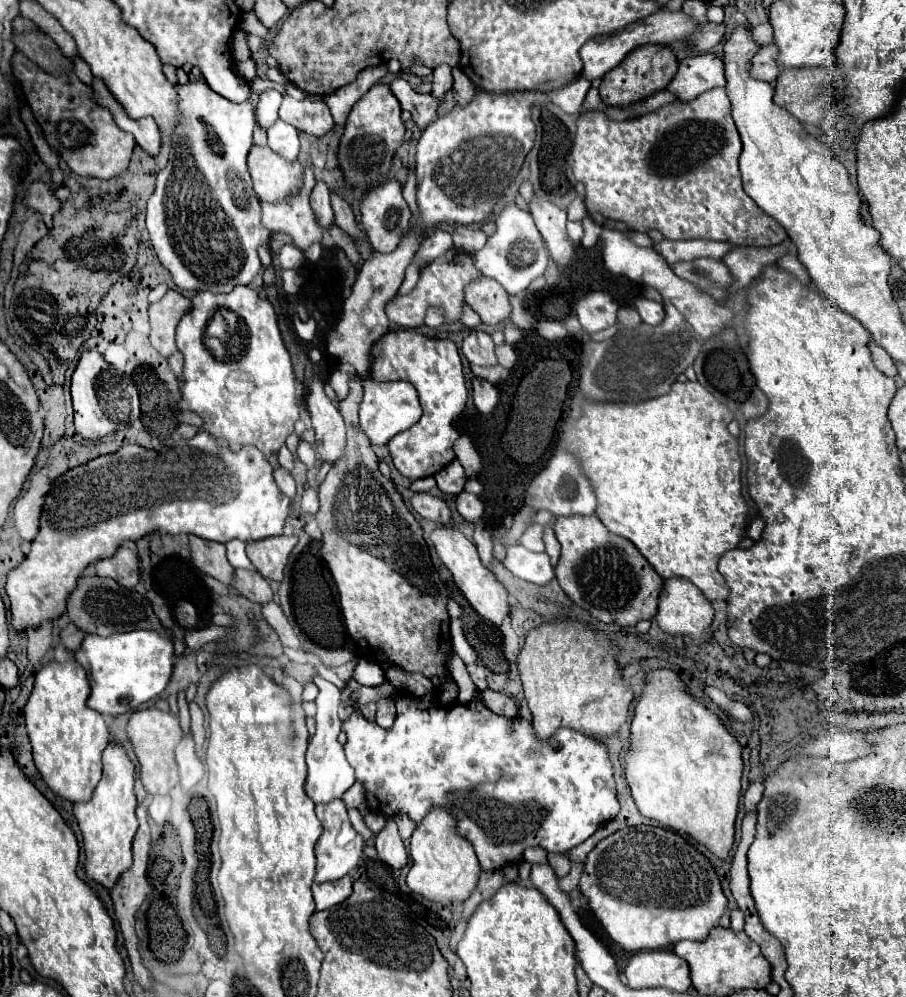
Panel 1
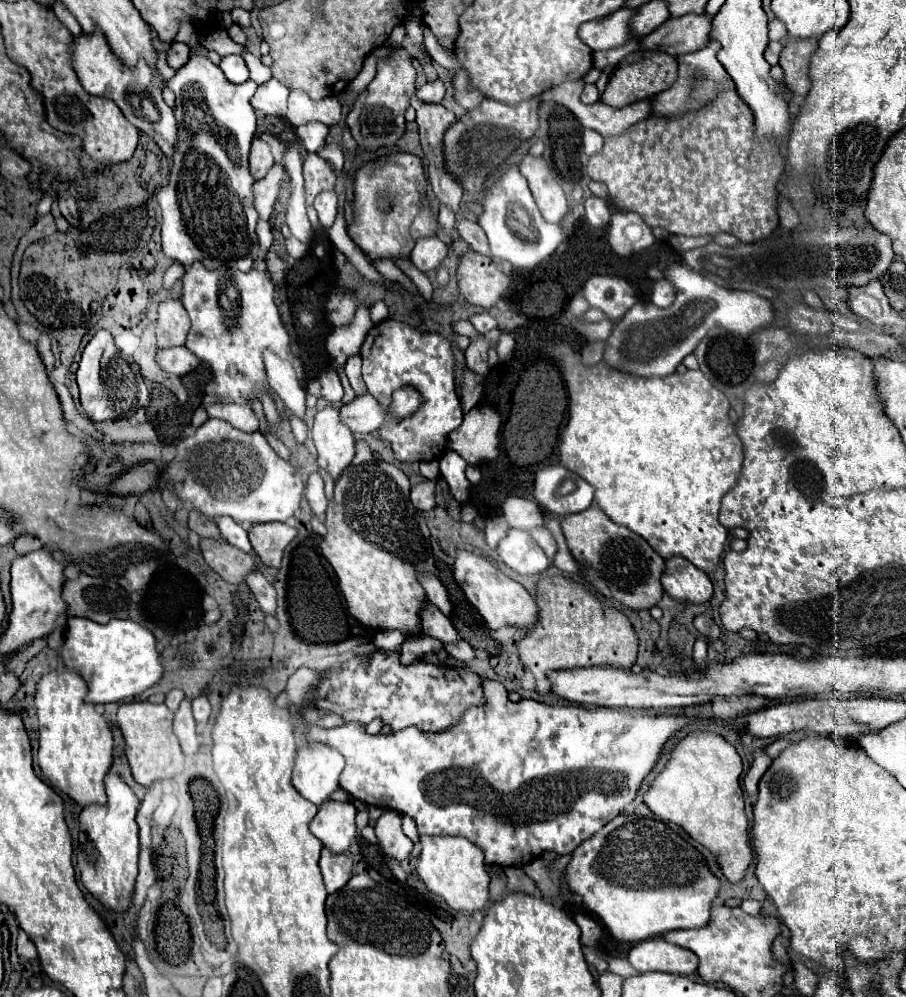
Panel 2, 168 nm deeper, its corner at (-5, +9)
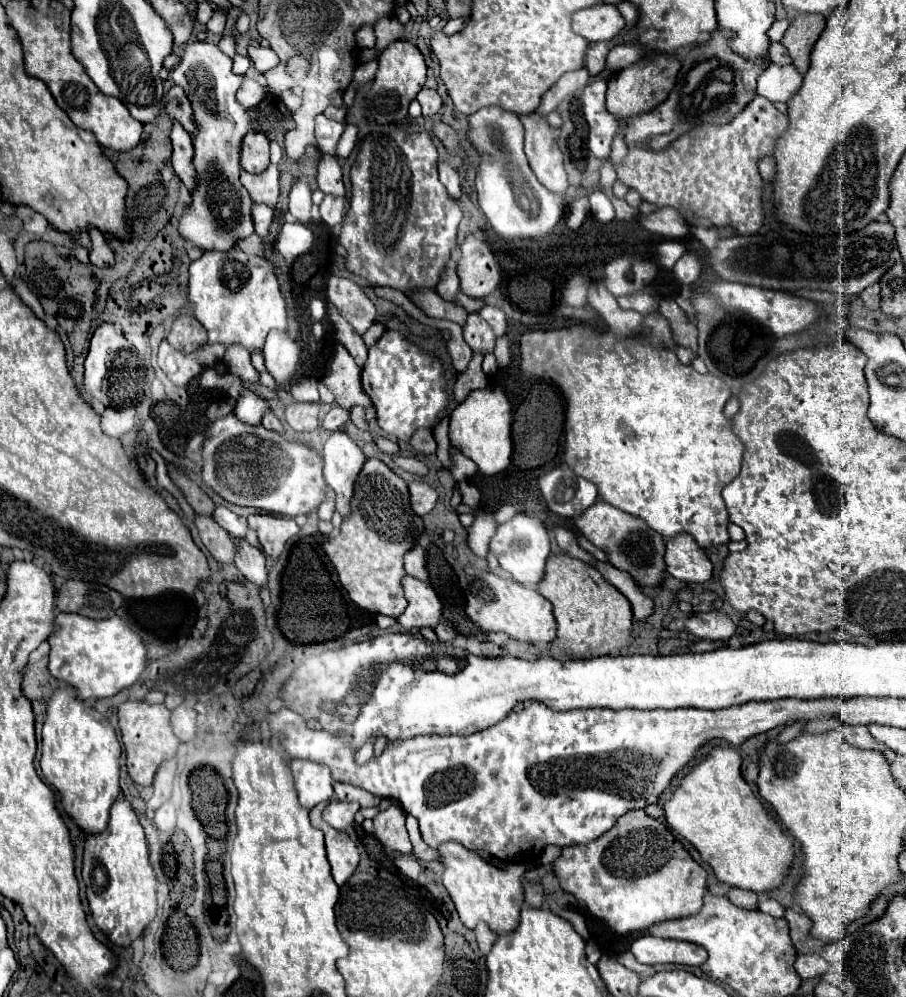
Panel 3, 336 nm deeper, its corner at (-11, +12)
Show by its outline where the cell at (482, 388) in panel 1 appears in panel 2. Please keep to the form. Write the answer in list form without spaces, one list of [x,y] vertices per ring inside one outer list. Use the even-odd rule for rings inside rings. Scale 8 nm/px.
[[[492,329],[486,335],[480,335],[476,339],[470,339],[468,349],[464,351],[466,355],[466,365],[476,371],[478,375],[488,375],[490,367],[488,367],[488,349],[496,343],[496,339],[500,337],[498,329]]]

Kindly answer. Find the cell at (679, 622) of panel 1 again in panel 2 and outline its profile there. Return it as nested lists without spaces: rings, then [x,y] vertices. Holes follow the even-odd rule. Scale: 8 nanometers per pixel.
[[[684,557],[666,559],[662,585],[670,597],[680,601],[692,601],[692,603],[706,603],[714,593],[708,575],[702,569],[694,567]]]

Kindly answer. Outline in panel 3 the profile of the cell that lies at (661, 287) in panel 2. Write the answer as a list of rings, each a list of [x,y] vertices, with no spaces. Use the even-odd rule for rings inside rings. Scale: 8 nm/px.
[[[686,252],[672,268],[674,272],[674,278],[680,286],[692,286],[698,278],[700,278],[700,272],[702,272],[702,262],[696,254],[692,252]]]

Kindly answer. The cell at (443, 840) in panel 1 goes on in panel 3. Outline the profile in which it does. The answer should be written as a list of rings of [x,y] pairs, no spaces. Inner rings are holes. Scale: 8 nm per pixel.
[[[456,842],[440,844],[438,854],[444,866],[442,884],[456,904],[462,924],[466,928],[474,928],[478,922],[486,922],[498,934],[510,932],[510,928],[514,930],[520,918],[520,908],[524,904],[524,890],[520,882],[524,868],[512,866],[508,870],[498,870],[494,866],[488,866],[478,852],[462,848],[462,844]]]

